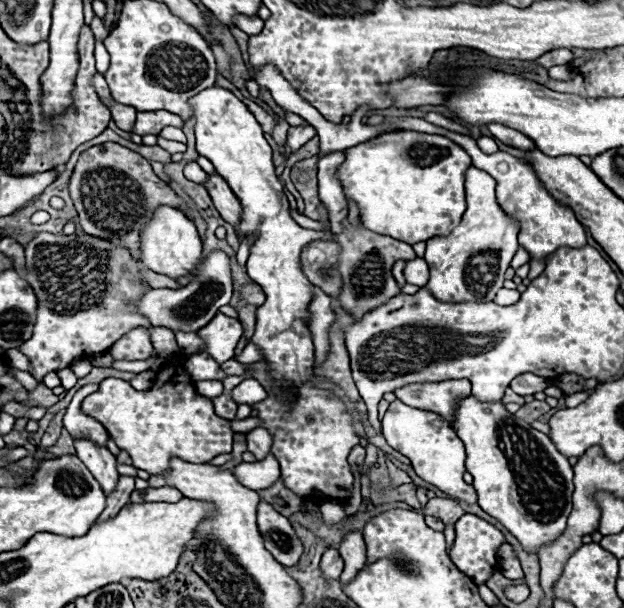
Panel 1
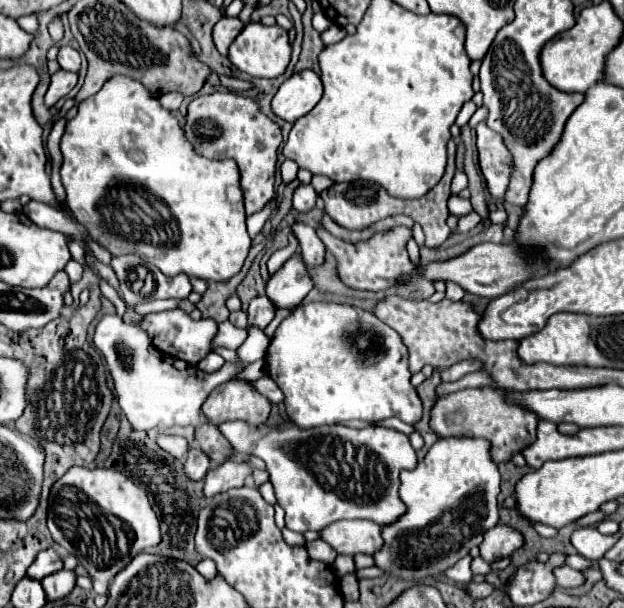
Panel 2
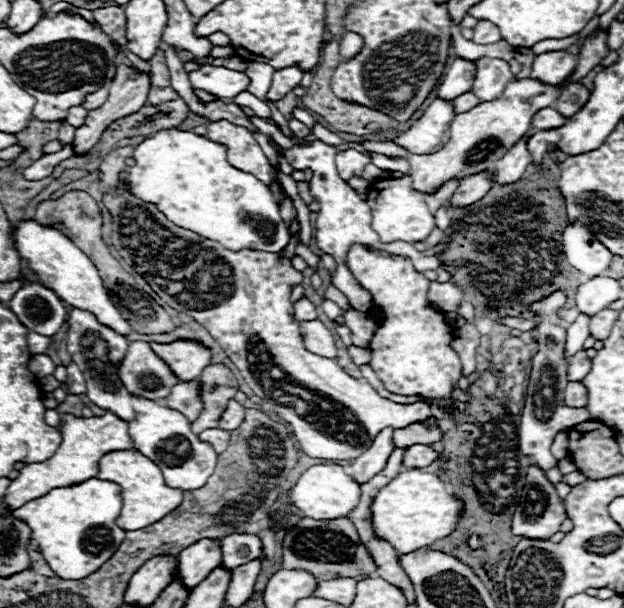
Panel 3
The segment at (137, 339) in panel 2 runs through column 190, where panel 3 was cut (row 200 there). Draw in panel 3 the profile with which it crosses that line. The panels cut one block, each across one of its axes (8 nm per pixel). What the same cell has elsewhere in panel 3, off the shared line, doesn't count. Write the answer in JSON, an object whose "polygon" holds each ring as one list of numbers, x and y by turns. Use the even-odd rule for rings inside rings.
{"polygon":[[408,176,392,180,392,178,384,178,384,180,376,180,368,186,368,194,366,194,366,202,372,210,372,226,376,230,376,234,380,234,380,240,384,242,422,242,430,236,432,228,434,228,434,216,424,200,424,196,420,192,412,190,412,180]]}

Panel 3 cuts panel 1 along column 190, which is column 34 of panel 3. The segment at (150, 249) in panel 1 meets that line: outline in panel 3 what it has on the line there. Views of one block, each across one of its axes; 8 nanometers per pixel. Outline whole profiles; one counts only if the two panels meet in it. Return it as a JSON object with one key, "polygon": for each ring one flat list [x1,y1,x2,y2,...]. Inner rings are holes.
{"polygon":[[34,220,20,222,14,232,14,244,18,254,30,262,30,270,38,274,40,282,46,288,54,290,54,294,68,306,96,314,98,322,104,322,104,326,112,326,112,330,116,330,118,334,128,336,130,332,134,332,108,296,108,290,104,288,104,282,92,260,80,248,76,248,62,232,58,232,56,228,42,228]]}

